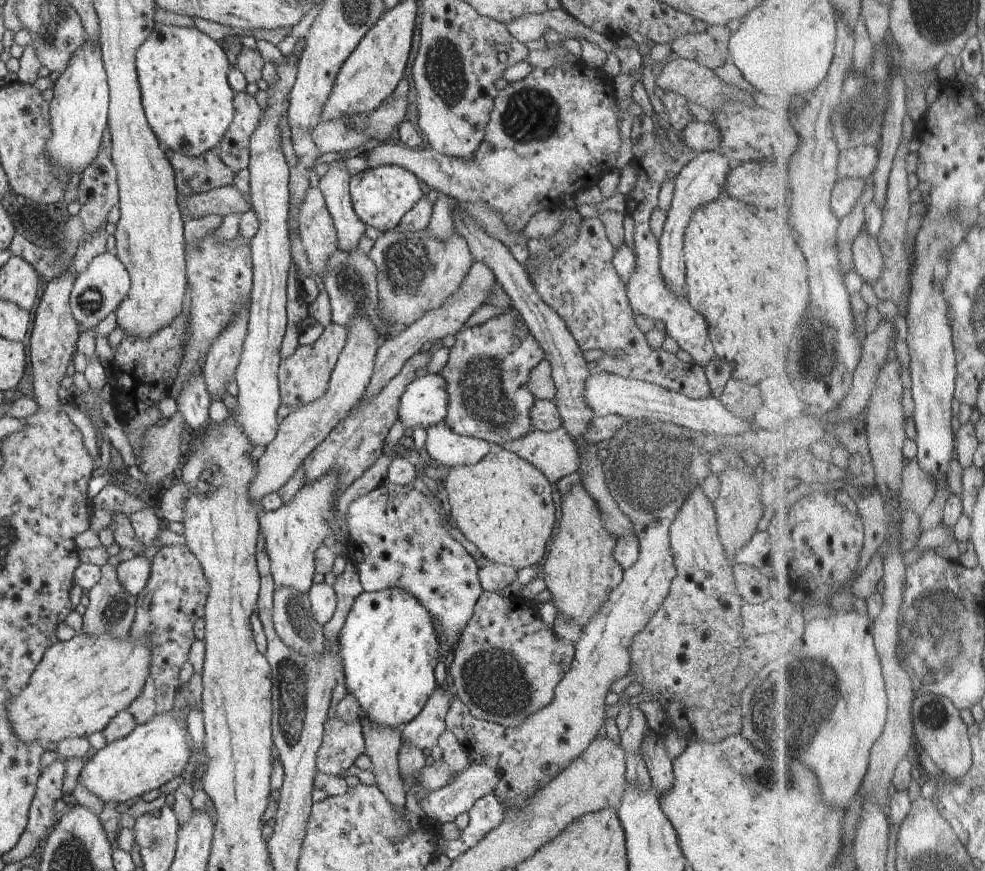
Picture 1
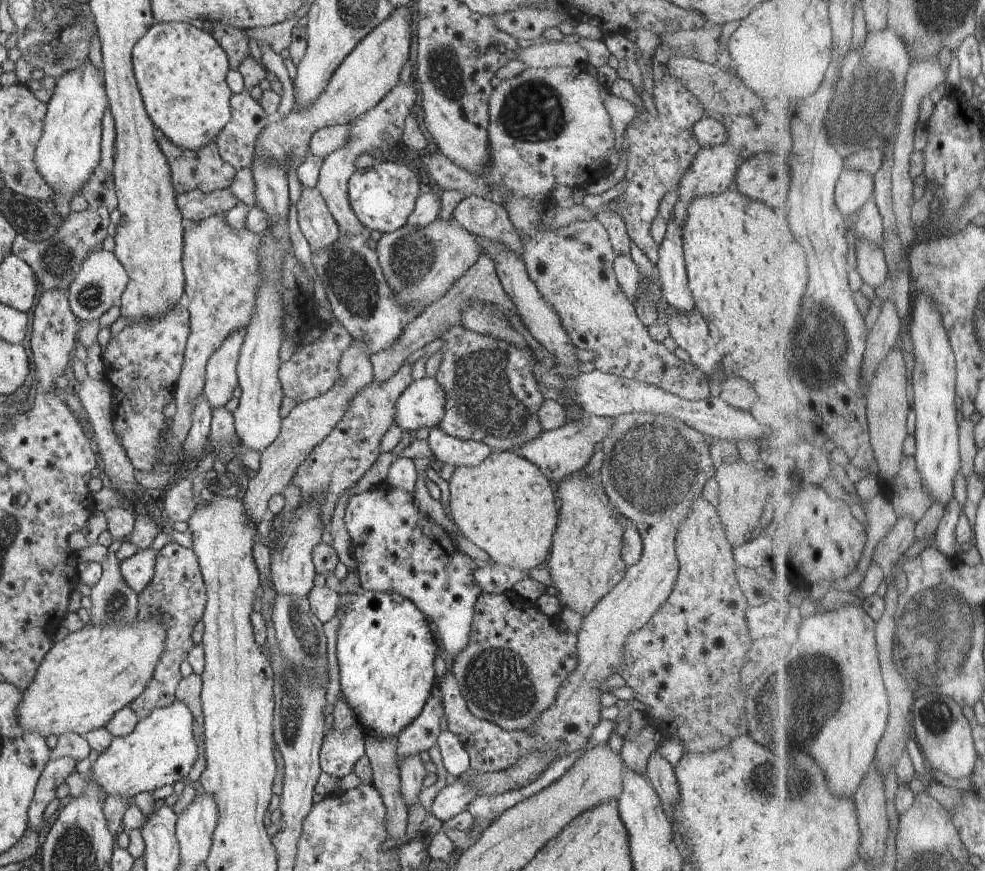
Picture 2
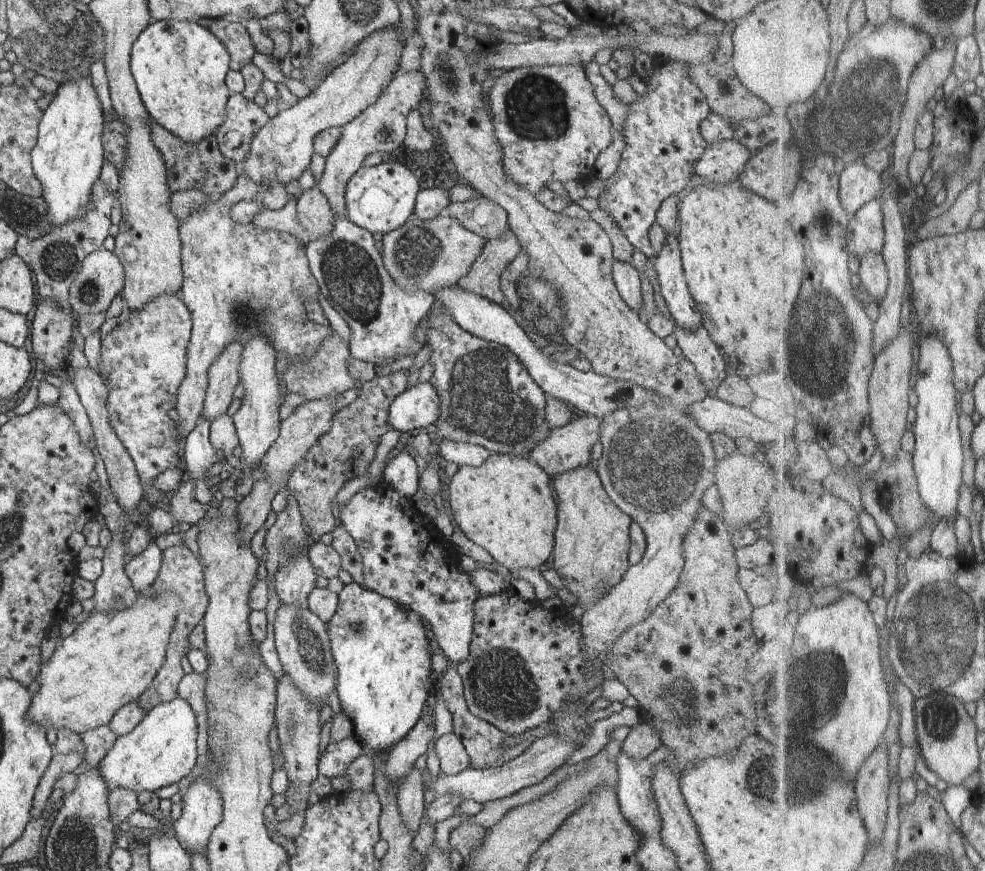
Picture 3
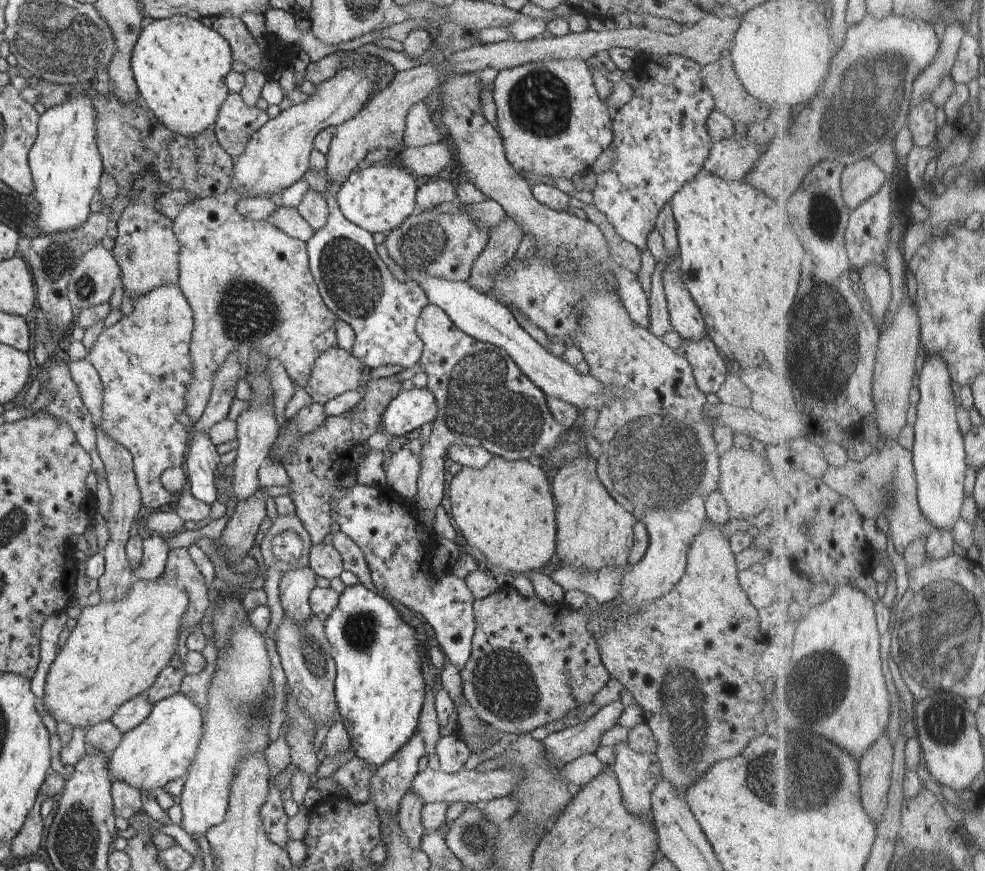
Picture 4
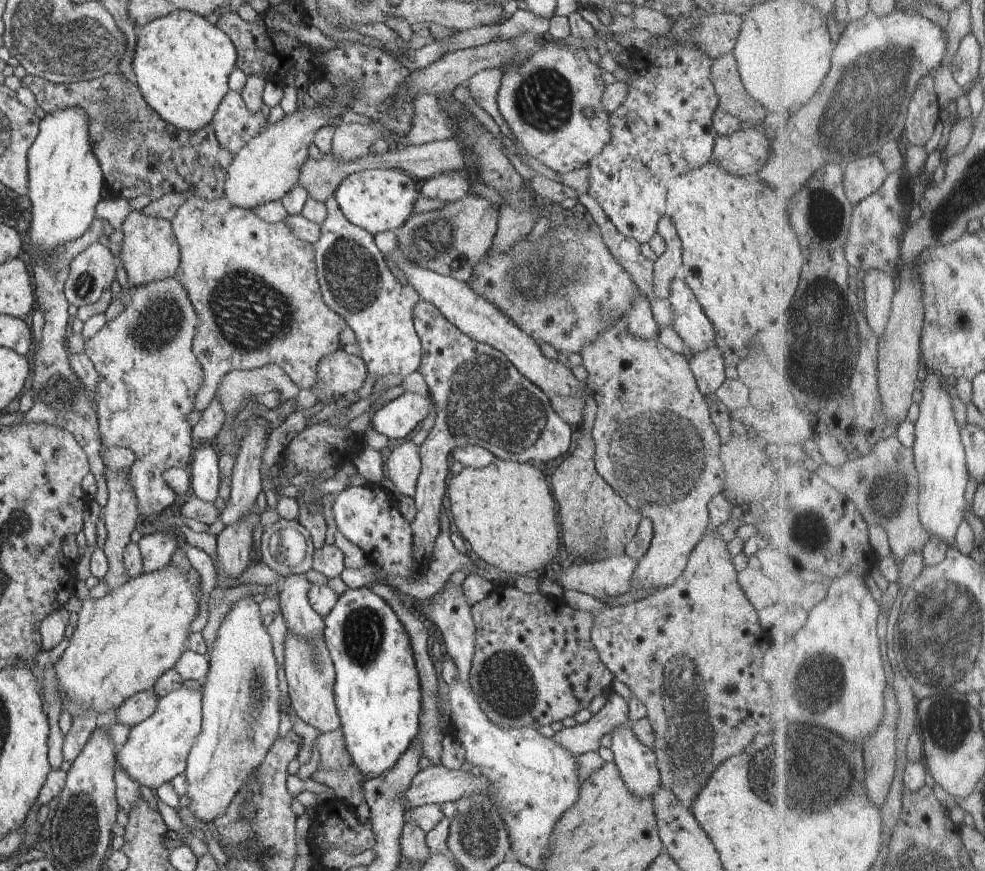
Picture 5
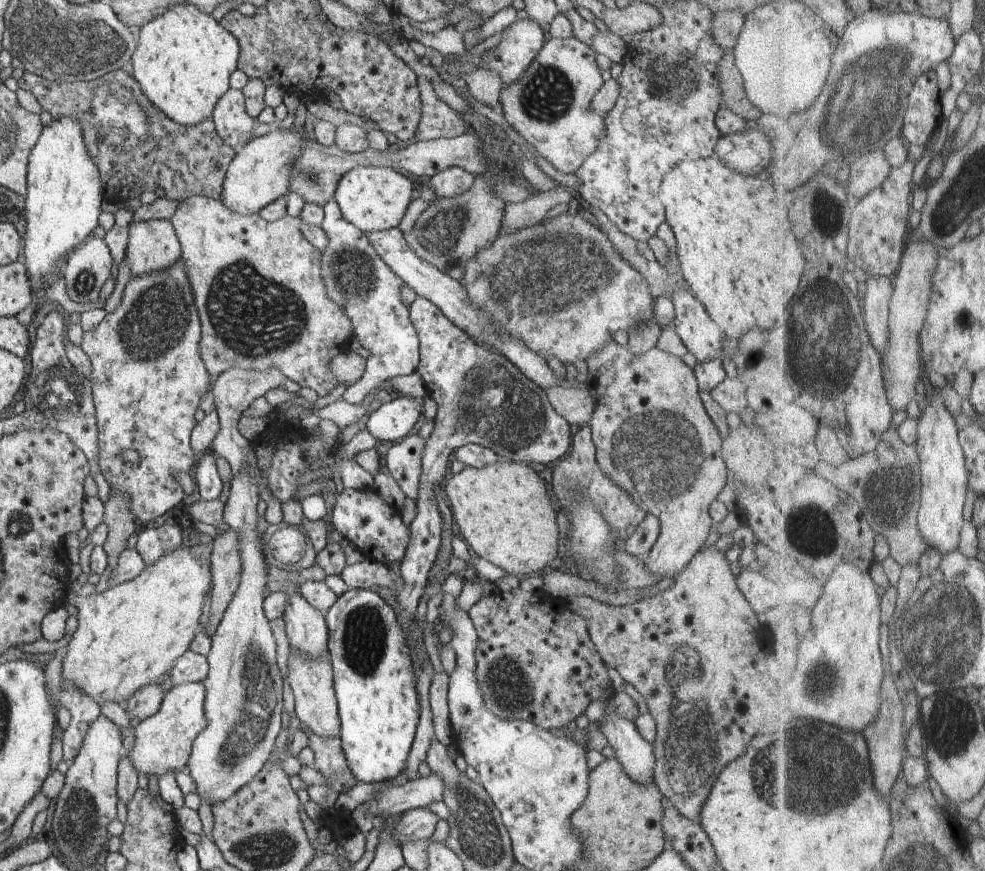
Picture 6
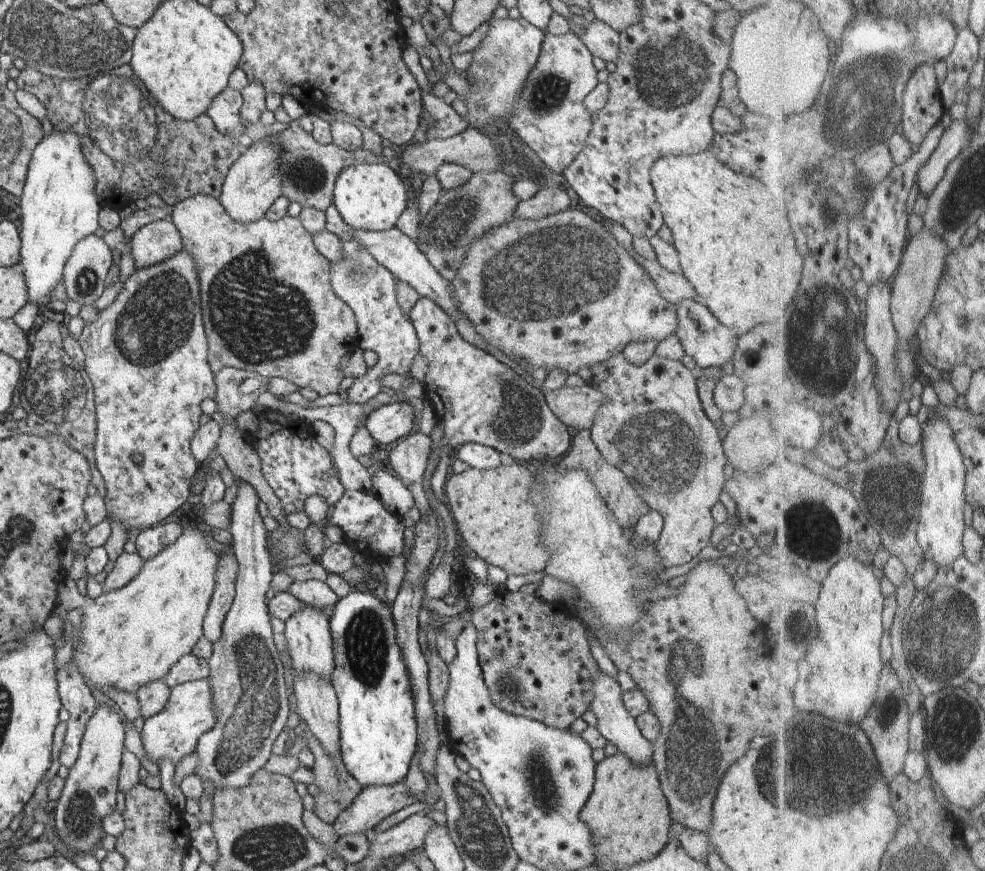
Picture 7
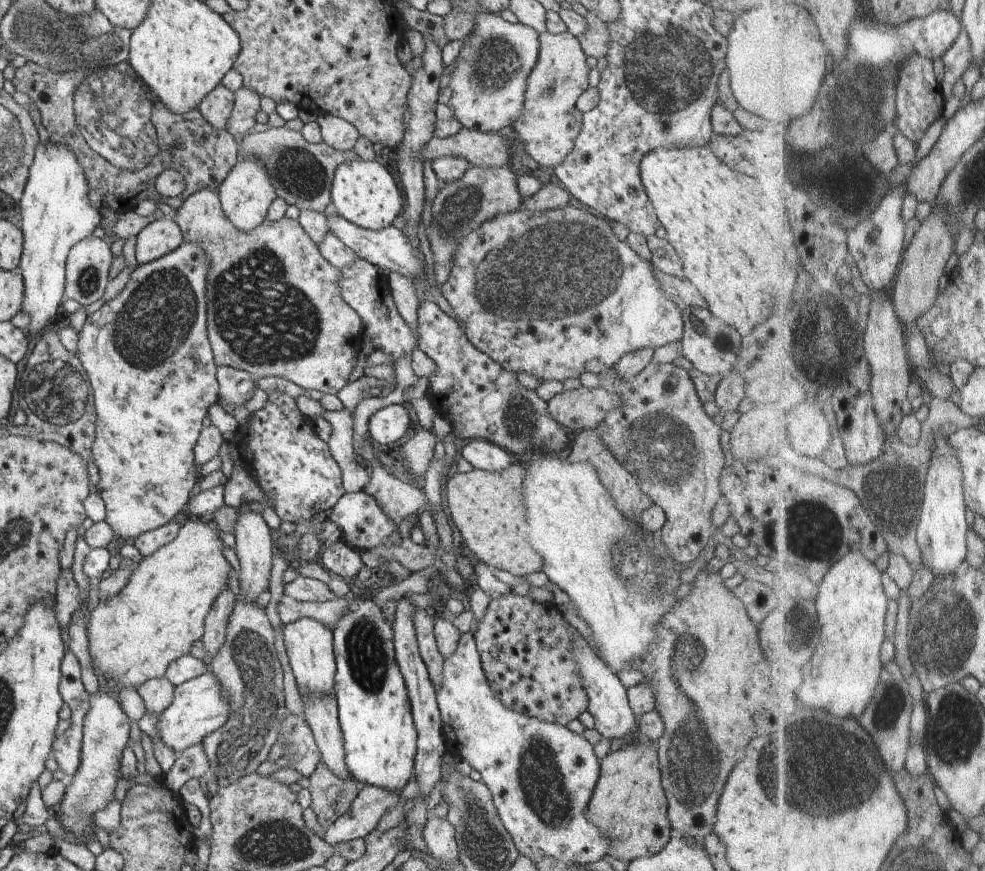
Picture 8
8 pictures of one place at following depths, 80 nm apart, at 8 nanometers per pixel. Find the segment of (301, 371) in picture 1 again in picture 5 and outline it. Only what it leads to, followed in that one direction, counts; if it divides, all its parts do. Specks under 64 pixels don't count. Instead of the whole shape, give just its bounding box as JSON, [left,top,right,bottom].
[311,348,365,400]

